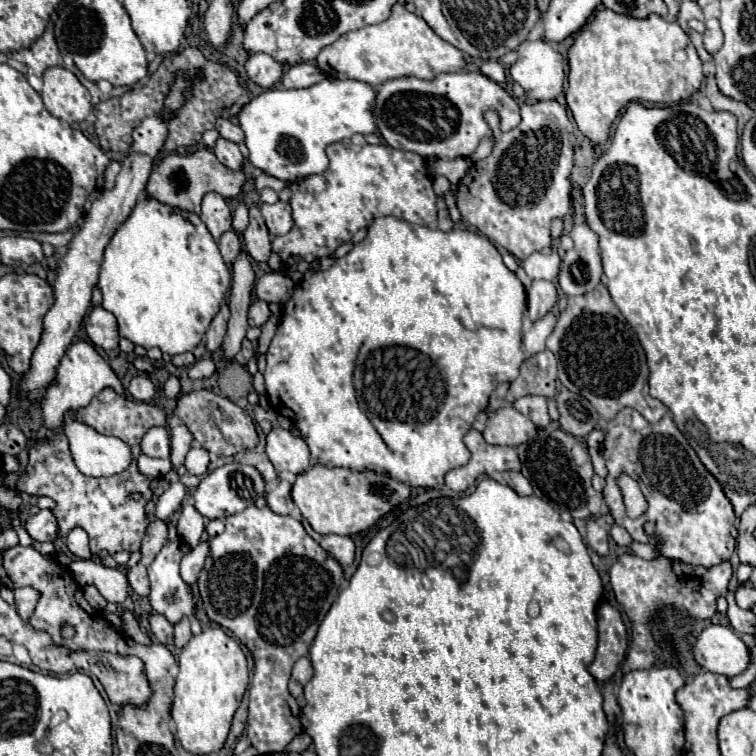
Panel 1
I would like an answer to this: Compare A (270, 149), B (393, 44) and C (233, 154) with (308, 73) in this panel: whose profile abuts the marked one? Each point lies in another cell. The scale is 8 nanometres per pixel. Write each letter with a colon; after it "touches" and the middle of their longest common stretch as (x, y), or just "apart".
A: touches (309, 86)
B: touches (320, 69)
C: apart

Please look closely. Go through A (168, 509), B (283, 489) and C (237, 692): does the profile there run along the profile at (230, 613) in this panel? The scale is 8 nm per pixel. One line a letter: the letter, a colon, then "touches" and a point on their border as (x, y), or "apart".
A: apart
B: touches (279, 513)
C: touches (227, 631)

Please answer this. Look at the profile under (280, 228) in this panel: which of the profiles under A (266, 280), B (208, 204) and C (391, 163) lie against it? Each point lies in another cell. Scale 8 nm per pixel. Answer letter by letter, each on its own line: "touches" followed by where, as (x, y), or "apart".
A: apart
B: apart
C: touches (291, 219)

